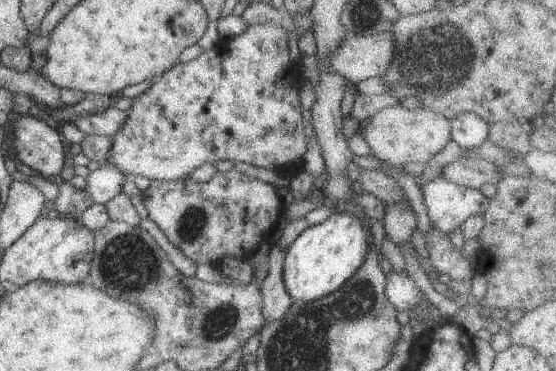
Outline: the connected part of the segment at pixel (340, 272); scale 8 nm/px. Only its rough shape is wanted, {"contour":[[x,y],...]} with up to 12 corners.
{"contour":[[333,211],[286,247],[295,301],[335,292],[363,266],[368,222]]}

